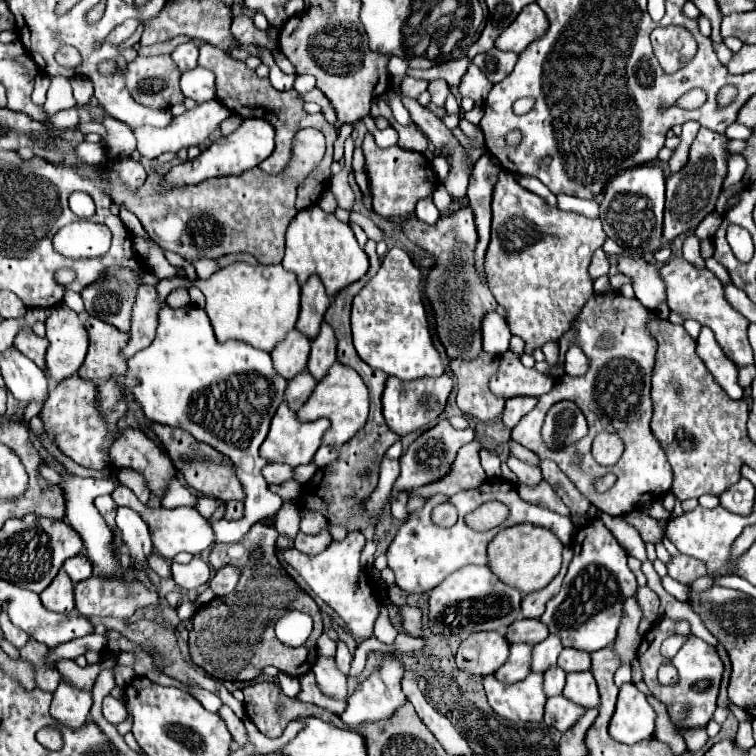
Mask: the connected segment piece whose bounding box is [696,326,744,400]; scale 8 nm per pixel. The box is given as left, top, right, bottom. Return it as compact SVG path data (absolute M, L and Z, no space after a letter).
M702 326L696 338L696 354L730 398L742 398L744 390L738 384L738 368L734 366L734 362L730 362L730 358L726 358L726 354L722 354L722 348L706 326Z

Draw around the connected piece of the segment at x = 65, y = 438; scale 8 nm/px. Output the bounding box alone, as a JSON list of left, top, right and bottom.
[42,376,114,468]

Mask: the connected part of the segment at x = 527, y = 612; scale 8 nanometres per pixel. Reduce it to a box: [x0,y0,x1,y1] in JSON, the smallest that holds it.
[522,546,572,618]

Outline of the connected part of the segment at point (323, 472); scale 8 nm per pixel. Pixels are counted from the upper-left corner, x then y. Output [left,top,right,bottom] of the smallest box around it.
[294,240,400,532]

